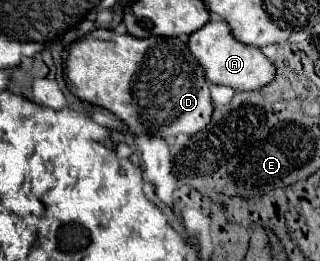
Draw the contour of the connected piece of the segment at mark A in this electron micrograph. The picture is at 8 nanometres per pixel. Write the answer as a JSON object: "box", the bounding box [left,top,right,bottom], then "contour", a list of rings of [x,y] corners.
{"box":[188,20,276,92],"contour":[[[216,20],[204,24],[200,30],[190,34],[188,38],[188,50],[204,68],[204,76],[210,84],[220,84],[220,86],[230,86],[238,92],[248,92],[248,90],[258,90],[272,82],[276,68],[266,60],[266,56],[260,52],[260,48],[246,46],[234,40],[230,28],[226,22]]]}

